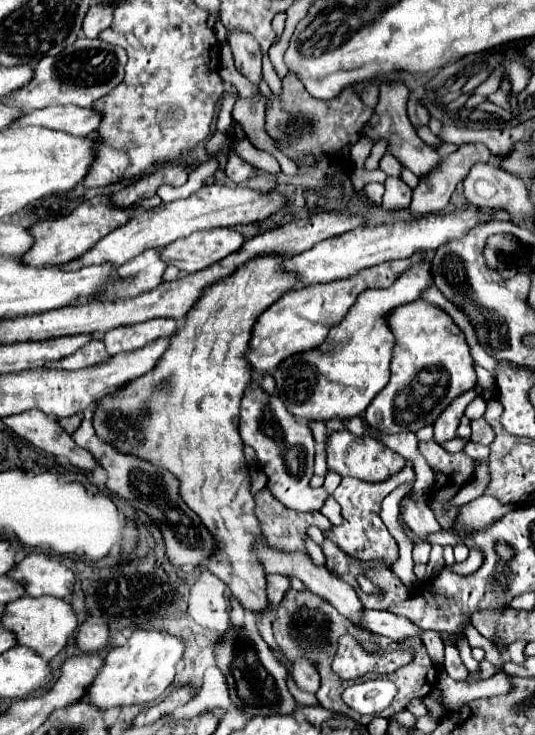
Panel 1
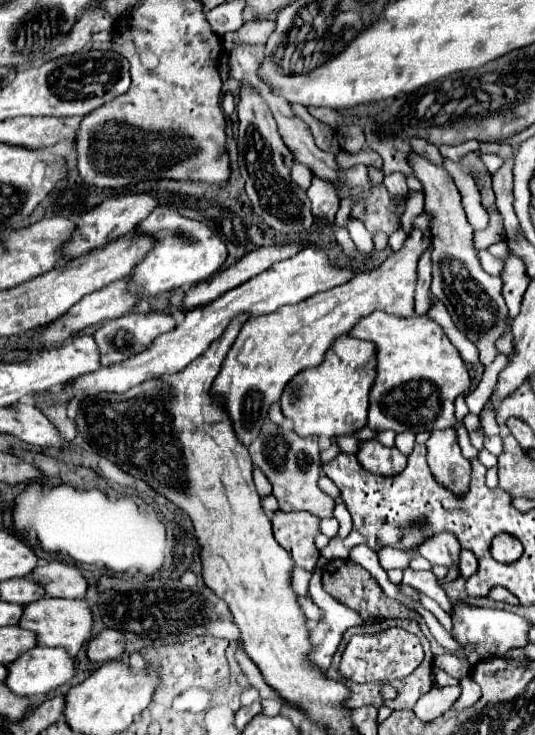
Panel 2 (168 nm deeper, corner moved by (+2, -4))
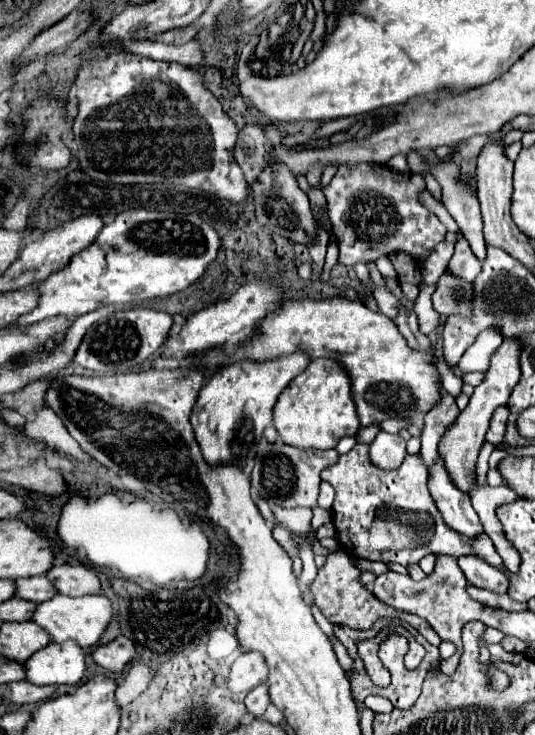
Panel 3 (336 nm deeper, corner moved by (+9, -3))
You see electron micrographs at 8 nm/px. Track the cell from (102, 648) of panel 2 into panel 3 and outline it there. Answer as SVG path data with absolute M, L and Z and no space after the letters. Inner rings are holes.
M118 636L114 642L106 644L106 646L98 646L92 654L94 662L106 670L110 670L112 674L122 674L124 668L134 660L136 650L130 638L126 636Z

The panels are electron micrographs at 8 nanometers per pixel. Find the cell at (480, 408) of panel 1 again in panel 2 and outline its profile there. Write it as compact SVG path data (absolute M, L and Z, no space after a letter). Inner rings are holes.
M499 355L491 365L487 365L487 369L485 369L485 373L483 373L483 377L481 377L481 383L479 383L471 393L465 395L465 403L467 403L467 407L469 407L471 413L475 413L475 415L481 413L485 401L487 401L489 395L495 391L495 383L497 383L497 379L499 379L499 373L501 373L507 365L509 365L509 357L507 357L507 355Z

